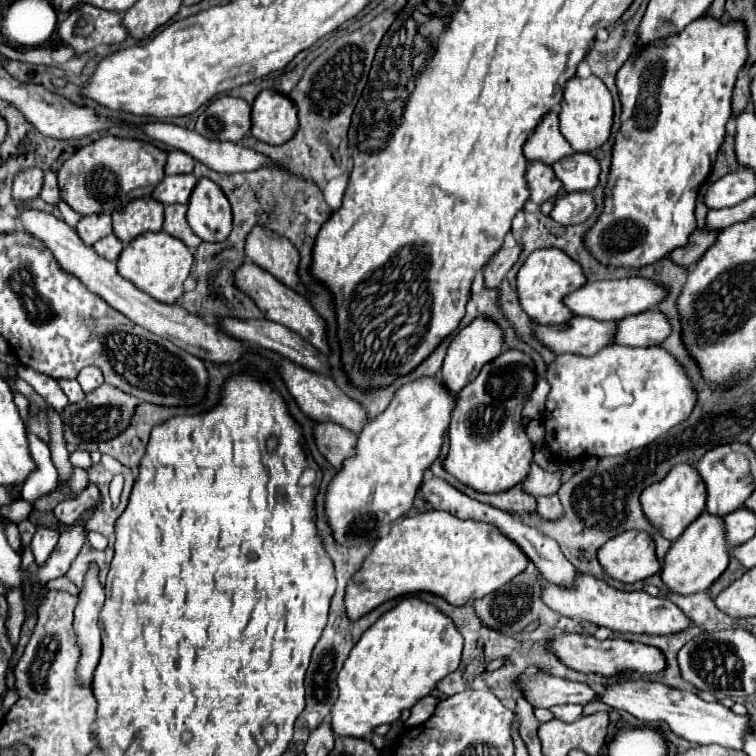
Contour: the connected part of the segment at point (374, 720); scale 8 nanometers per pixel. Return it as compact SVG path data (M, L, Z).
M416 597L402 599L394 609L384 613L350 651L338 675L340 695L330 711L332 731L340 737L364 737L370 735L378 725L398 721L404 709L412 709L422 697L432 693L438 681L456 671L462 655L462 643L464 639L460 639L460 633L456 631L456 627L452 627L452 619L444 619L444 615L436 611L436 607Z

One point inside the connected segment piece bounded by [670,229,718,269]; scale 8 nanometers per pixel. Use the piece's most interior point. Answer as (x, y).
(699, 241)

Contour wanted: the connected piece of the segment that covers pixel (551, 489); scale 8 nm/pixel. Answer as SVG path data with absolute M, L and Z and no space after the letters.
M532 469L530 475L522 481L522 491L532 495L532 497L546 497L546 495L554 495L560 487L560 471L558 473L550 473L544 469Z

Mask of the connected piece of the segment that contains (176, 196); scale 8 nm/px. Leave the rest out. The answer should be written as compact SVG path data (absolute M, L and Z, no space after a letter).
M188 173L188 175L168 175L154 189L152 197L164 197L164 199L160 199L160 203L164 203L164 205L188 203L190 193L194 191L196 183L198 183L198 177L194 173Z

